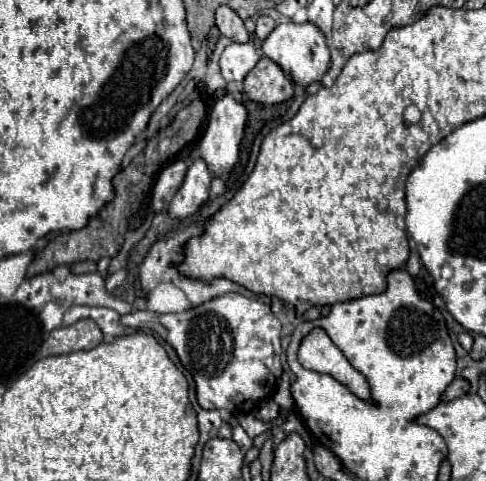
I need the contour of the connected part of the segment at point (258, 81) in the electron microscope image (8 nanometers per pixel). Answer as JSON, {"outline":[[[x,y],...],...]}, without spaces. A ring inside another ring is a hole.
{"outline":[[[261,58],[257,66],[247,74],[243,82],[245,96],[259,104],[289,102],[295,92],[295,84],[289,74],[269,58]]]}

